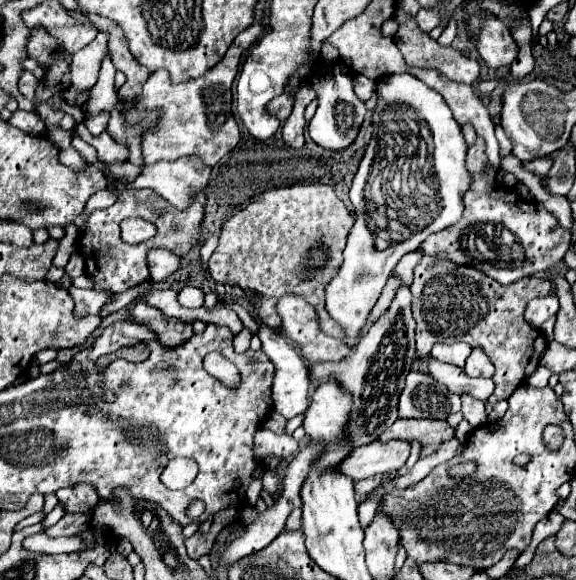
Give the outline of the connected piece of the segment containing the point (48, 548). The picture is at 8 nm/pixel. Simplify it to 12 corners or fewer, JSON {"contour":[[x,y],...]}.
{"contour":[[43,532],[27,536],[23,548],[41,554],[79,552],[77,536],[49,538]]}

